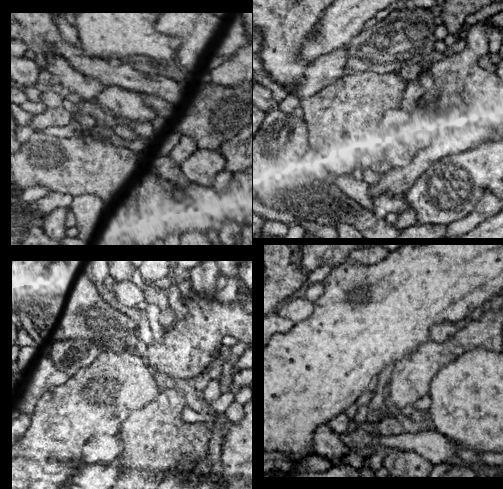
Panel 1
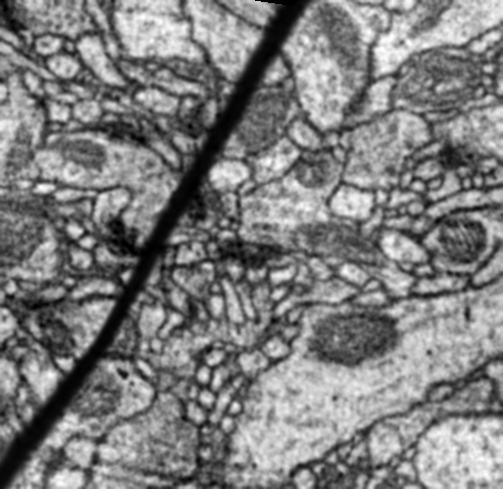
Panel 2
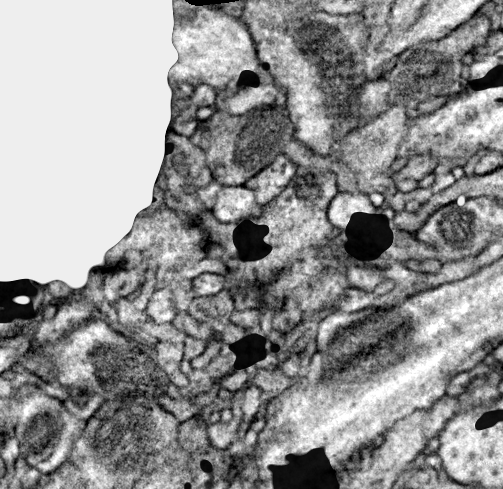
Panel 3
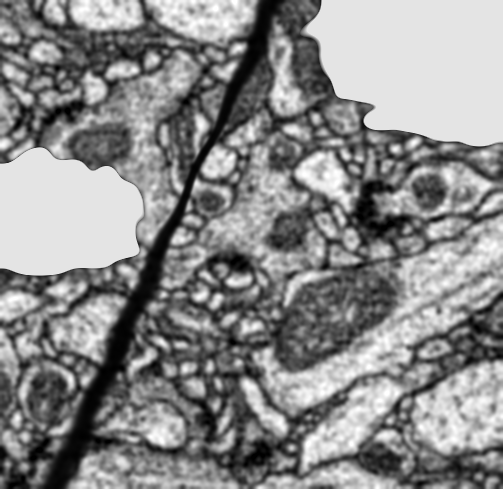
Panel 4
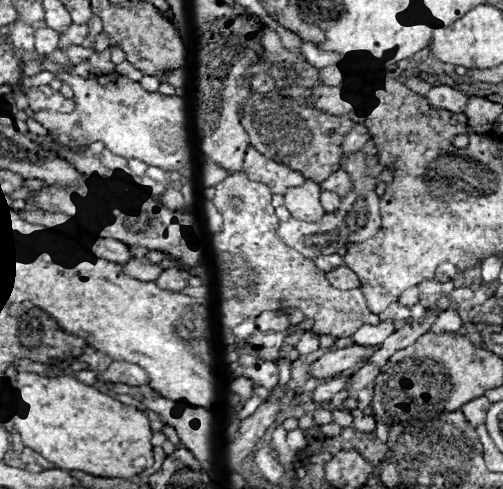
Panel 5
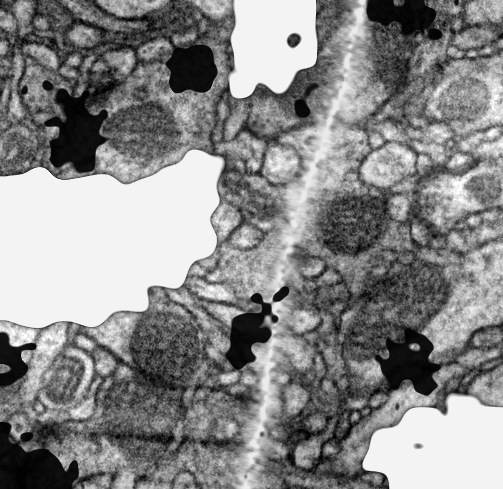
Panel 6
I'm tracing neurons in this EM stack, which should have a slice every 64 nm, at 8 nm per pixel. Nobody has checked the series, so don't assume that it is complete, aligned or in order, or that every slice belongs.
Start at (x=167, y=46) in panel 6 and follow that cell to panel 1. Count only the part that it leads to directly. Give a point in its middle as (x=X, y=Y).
(x=127, y=103)

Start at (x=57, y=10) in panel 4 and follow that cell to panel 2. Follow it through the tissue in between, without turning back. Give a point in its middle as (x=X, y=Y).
(x=92, y=53)

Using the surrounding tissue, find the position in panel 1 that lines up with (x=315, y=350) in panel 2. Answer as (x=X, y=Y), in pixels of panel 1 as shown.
(x=332, y=309)

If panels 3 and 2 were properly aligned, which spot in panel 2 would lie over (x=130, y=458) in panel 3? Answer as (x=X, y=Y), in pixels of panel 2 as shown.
(x=97, y=417)

